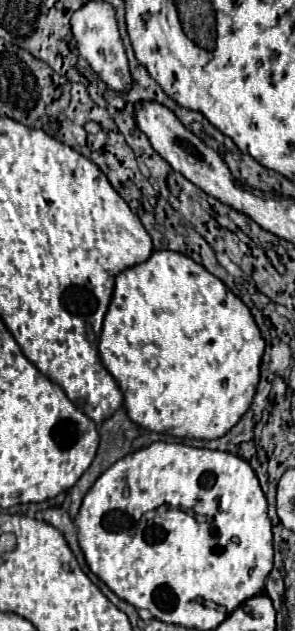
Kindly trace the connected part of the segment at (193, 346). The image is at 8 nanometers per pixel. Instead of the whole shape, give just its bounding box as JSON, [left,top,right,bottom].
[98,251,264,439]

